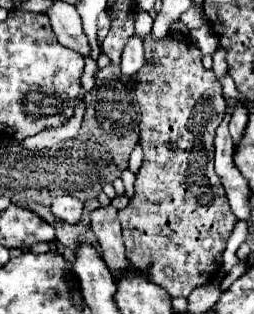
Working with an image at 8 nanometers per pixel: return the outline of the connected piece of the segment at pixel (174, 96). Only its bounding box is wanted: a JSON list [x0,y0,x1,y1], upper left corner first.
[119,36,237,298]

